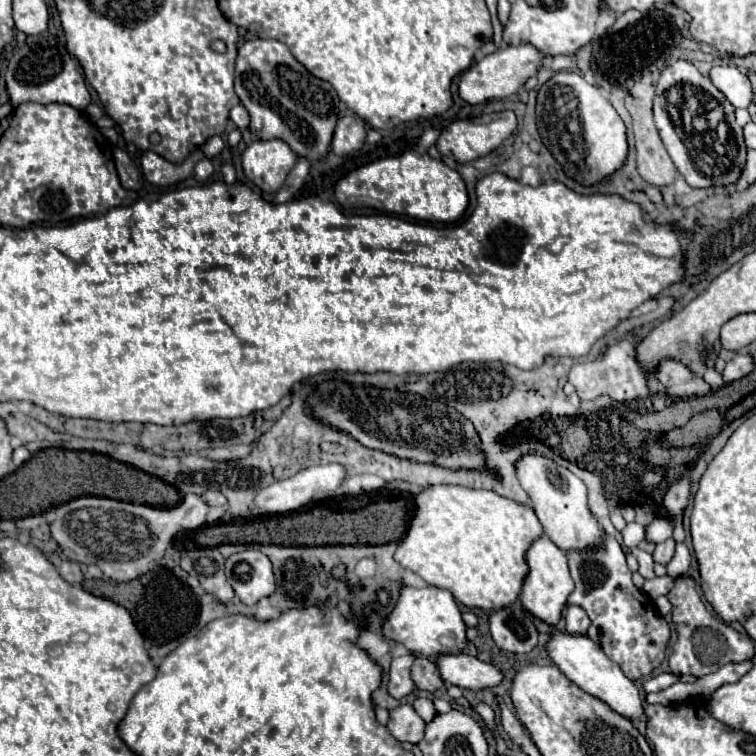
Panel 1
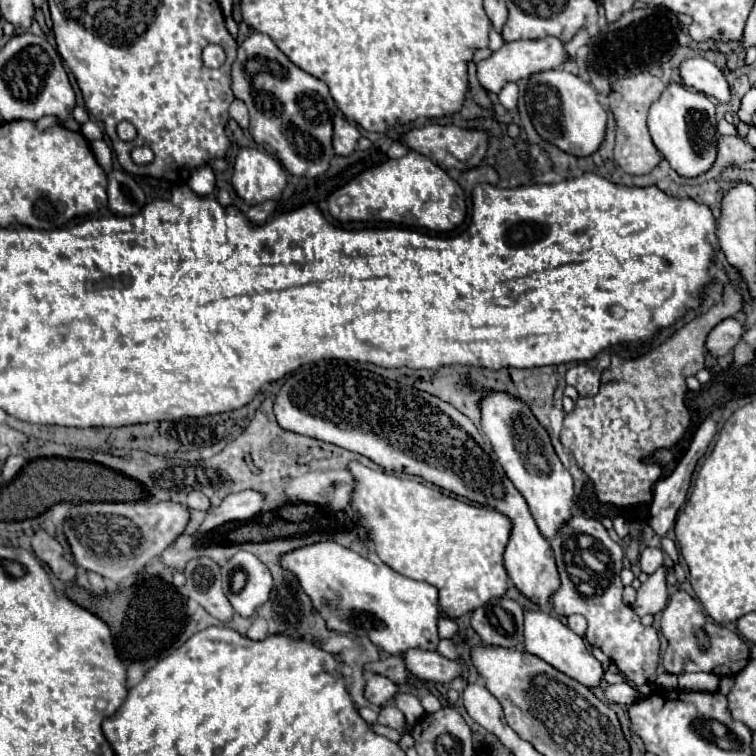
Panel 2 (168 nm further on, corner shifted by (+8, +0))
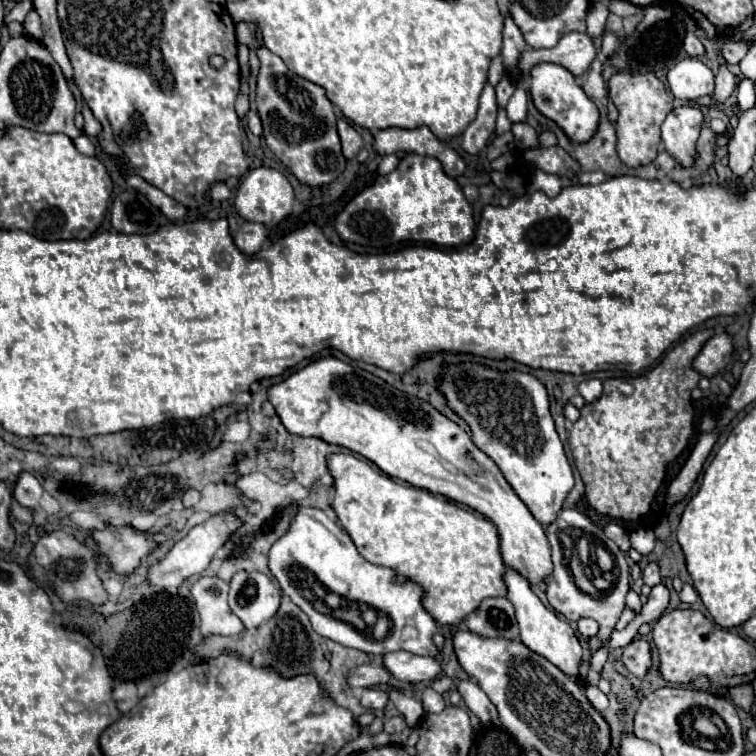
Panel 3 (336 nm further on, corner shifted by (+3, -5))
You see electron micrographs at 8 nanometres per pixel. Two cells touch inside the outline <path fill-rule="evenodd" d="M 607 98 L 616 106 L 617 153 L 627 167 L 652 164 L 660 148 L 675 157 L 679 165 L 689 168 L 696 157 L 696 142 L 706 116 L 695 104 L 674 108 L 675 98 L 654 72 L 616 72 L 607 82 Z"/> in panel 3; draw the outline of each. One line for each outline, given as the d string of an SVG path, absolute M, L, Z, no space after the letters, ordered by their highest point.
M616 72L607 82L607 98L616 106L617 153L627 167L652 164L657 158L661 142L661 126L668 113L675 109L675 98L654 72Z
M695 104L672 109L661 126L661 149L689 168L695 162L696 142L706 122L703 110Z

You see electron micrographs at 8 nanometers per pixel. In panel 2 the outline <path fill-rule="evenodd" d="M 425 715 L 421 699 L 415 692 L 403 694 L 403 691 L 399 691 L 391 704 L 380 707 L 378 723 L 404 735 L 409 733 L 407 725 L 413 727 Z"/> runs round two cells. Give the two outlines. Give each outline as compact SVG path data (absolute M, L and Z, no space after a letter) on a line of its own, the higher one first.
M399 691L393 699L392 704L396 705L405 716L406 724L413 727L415 723L419 722L420 718L426 715L426 712L421 705L421 699L417 694L403 694L403 691Z
M392 703L380 707L380 711L378 711L378 723L382 726L393 728L402 735L409 733L407 729L408 724L406 724L403 712Z

